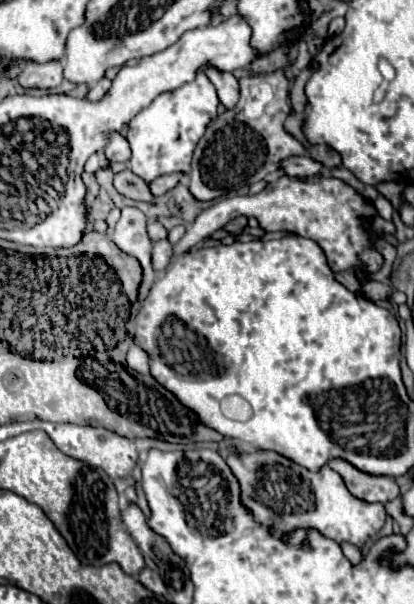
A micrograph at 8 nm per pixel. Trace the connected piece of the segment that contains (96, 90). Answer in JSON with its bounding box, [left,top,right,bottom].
[86,77,110,101]

